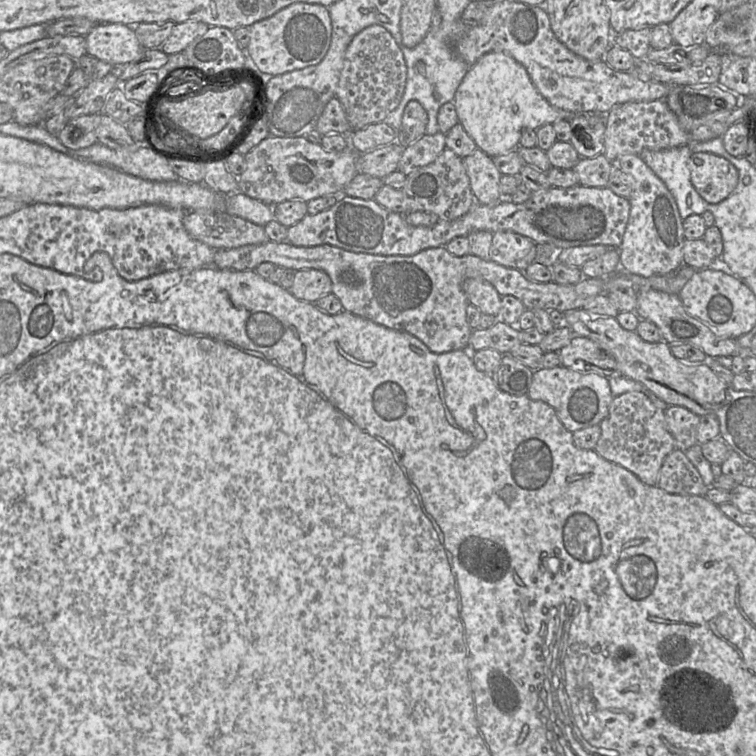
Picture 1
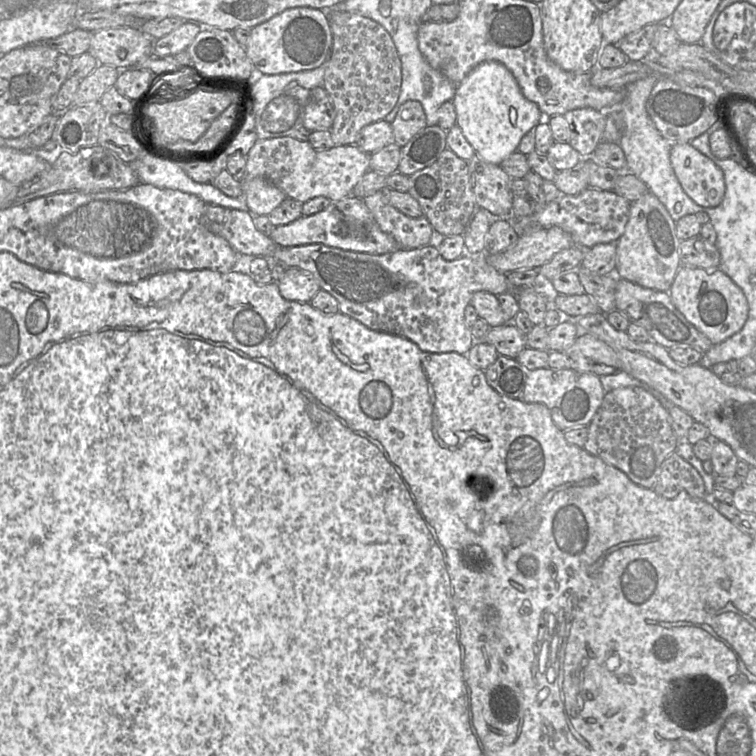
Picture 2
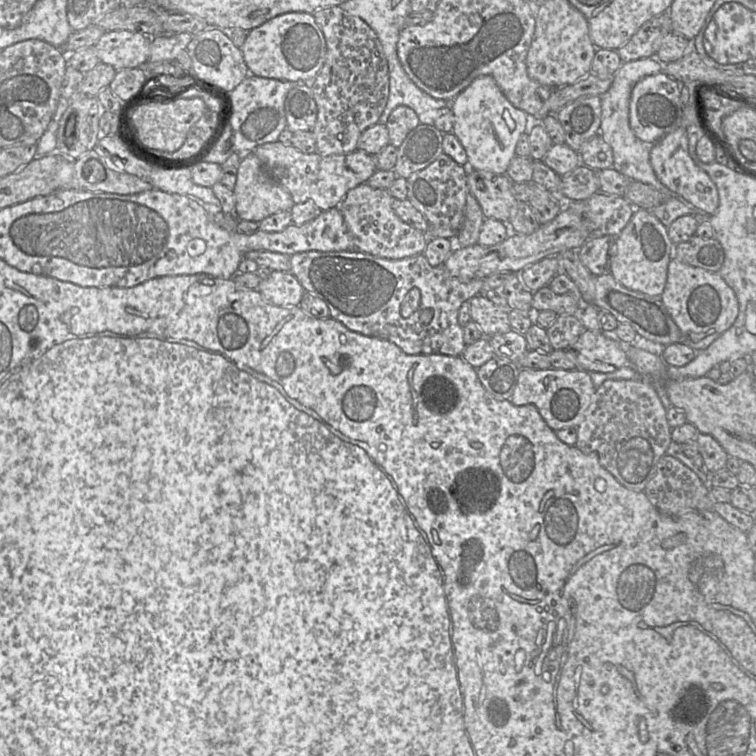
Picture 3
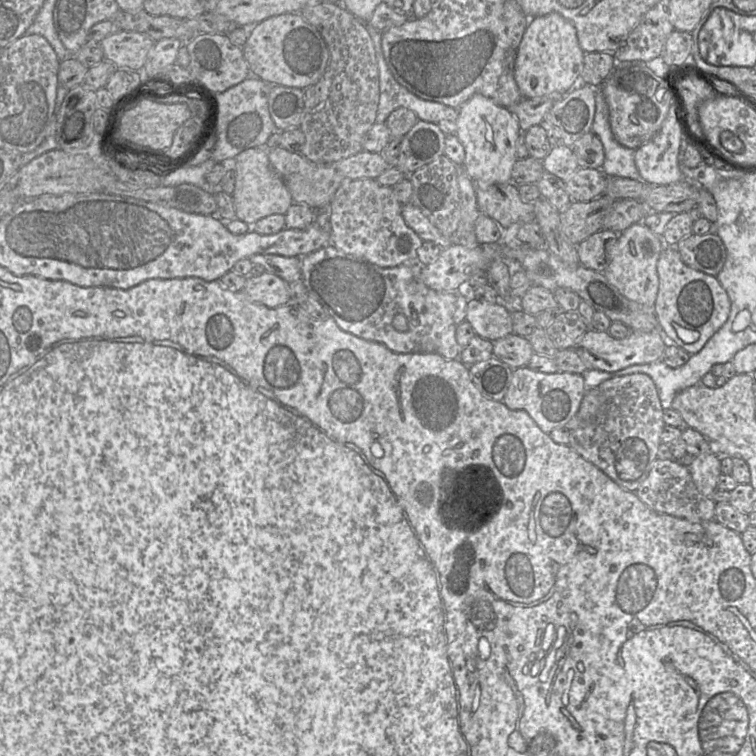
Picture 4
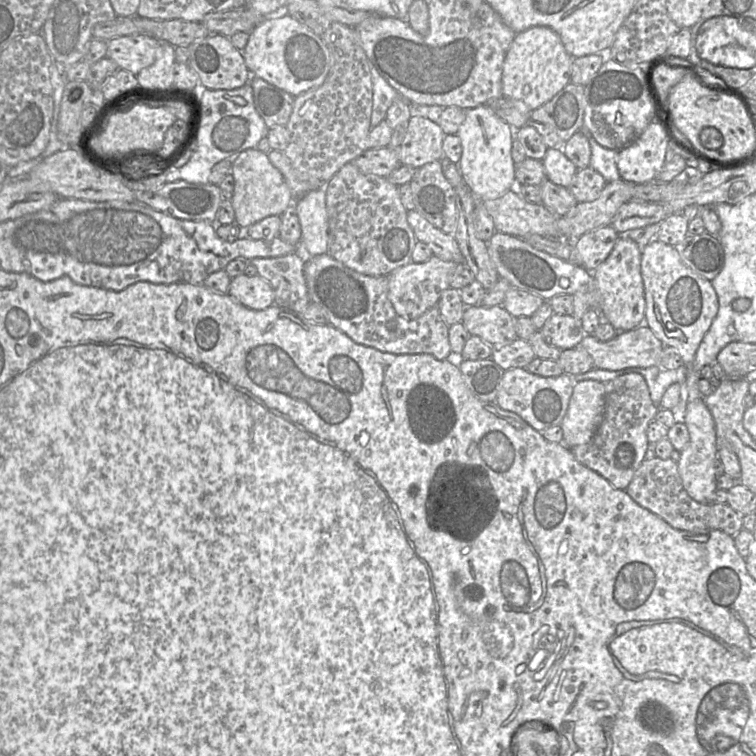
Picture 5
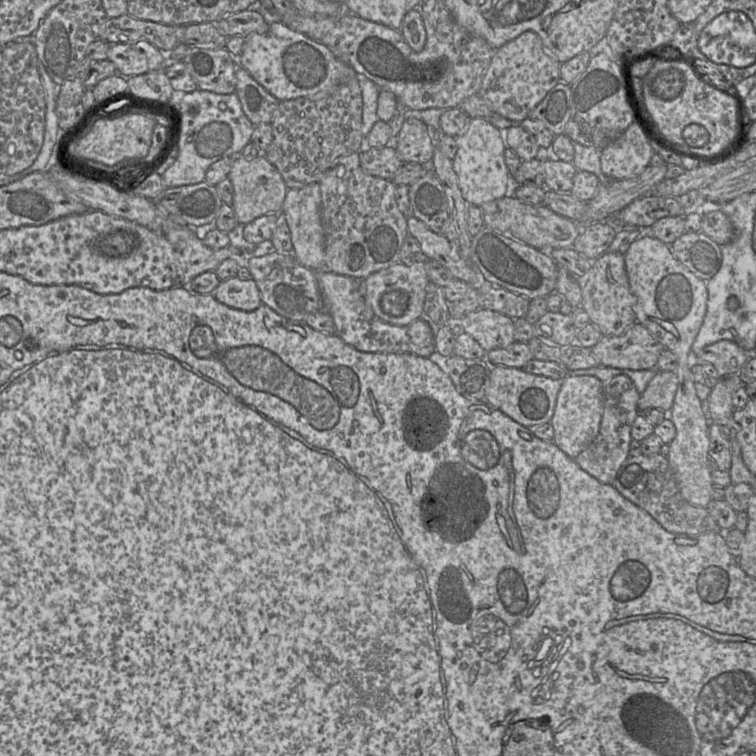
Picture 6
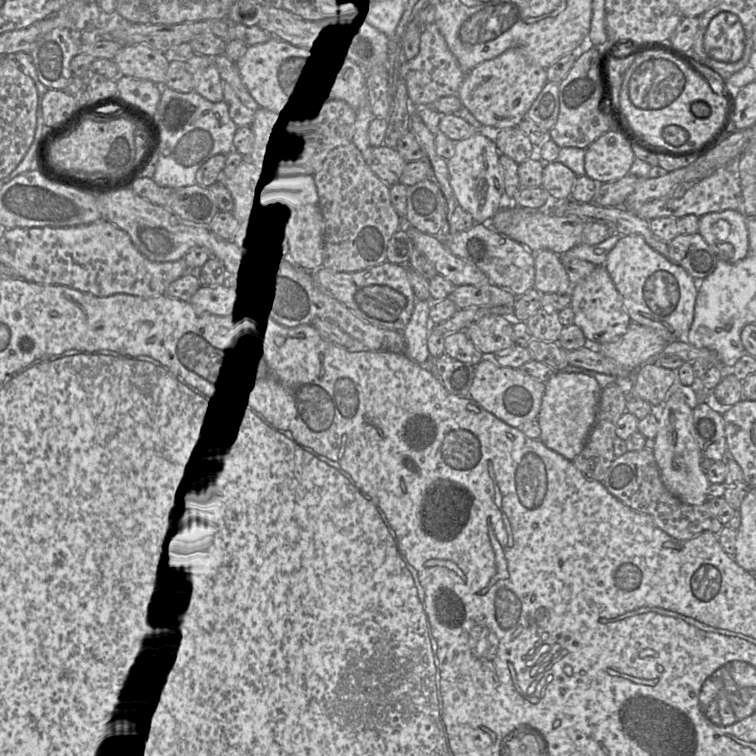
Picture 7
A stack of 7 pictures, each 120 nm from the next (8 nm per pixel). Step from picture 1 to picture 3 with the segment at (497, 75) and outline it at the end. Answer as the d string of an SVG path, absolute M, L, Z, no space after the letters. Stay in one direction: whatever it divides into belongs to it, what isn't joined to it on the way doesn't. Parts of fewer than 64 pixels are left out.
M489 75L473 80L452 100L450 106L454 115L452 132L467 153L468 168L498 175L506 174L516 156L516 146L526 130L529 115L514 107Z

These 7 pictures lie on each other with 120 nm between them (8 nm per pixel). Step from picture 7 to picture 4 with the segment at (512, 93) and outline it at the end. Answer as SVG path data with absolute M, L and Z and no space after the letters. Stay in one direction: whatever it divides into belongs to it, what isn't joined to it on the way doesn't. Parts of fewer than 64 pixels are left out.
M558 13L530 18L517 49L514 78L525 99L552 93L566 93L580 84L585 53L577 39L573 24Z

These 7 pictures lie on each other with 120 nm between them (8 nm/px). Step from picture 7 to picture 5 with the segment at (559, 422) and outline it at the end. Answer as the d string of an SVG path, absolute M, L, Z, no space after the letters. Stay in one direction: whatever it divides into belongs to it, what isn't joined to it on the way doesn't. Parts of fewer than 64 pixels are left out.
M582 380L574 385L567 412L560 424L566 447L589 442L601 424L604 404L603 382Z

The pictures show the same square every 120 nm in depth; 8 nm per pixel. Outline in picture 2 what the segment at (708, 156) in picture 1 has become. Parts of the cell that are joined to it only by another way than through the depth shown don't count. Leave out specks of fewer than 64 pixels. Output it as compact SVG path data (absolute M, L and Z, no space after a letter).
M689 143L671 144L671 166L685 193L699 206L718 206L726 190L721 168Z

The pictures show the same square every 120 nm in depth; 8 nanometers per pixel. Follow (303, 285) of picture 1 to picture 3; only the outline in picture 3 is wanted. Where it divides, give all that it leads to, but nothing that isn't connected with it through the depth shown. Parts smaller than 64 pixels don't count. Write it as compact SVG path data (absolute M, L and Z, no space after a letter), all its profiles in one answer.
M272 271L259 283L257 290L262 297L278 306L299 306L304 294L304 289L297 278L291 272Z

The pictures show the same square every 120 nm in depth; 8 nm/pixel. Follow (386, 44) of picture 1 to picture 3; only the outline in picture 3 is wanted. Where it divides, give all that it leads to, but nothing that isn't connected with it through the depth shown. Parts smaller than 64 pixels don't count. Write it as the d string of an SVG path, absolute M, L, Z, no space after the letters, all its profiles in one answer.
M341 6L327 7L313 15L327 43L326 62L310 82L317 105L317 120L312 129L316 138L316 153L321 156L348 154L358 149L361 134L379 122L385 109L389 97L388 61L376 32L360 17L349 13Z

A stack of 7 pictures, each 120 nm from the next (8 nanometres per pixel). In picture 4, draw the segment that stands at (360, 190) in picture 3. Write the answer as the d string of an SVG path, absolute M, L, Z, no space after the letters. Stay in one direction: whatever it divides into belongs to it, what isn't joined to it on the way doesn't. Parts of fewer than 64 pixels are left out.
M376 179L344 181L328 207L330 245L339 251L382 268L396 267L416 260L417 250L424 241L405 223L401 212L402 204L396 199L392 187L382 186Z

